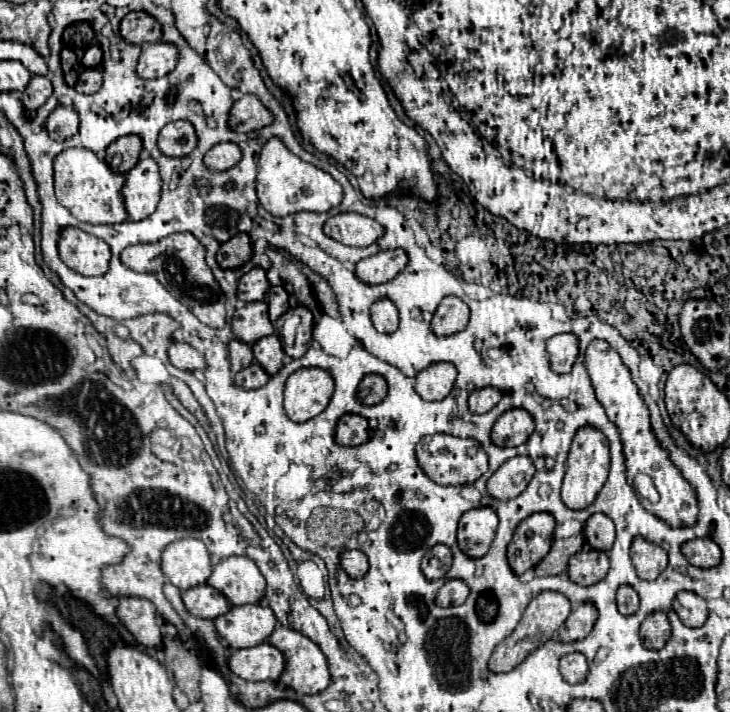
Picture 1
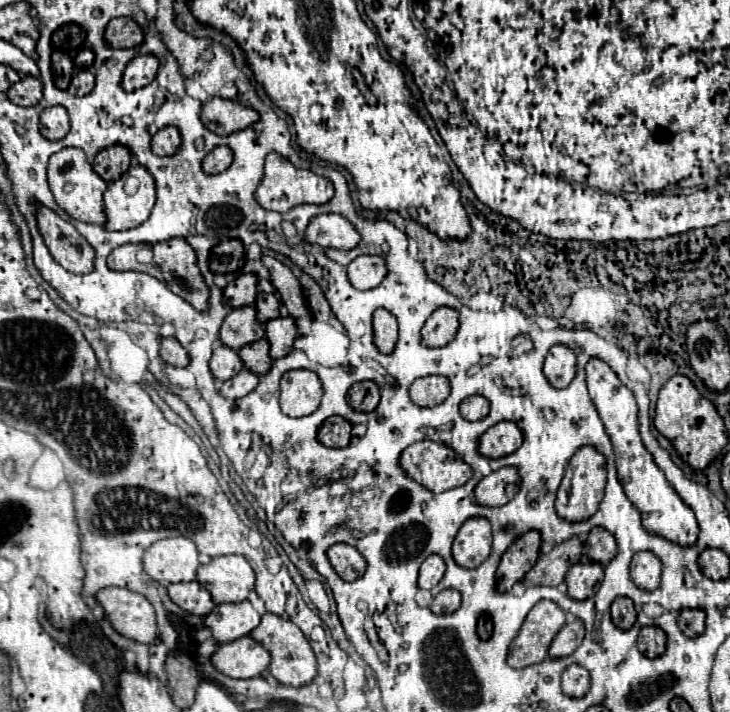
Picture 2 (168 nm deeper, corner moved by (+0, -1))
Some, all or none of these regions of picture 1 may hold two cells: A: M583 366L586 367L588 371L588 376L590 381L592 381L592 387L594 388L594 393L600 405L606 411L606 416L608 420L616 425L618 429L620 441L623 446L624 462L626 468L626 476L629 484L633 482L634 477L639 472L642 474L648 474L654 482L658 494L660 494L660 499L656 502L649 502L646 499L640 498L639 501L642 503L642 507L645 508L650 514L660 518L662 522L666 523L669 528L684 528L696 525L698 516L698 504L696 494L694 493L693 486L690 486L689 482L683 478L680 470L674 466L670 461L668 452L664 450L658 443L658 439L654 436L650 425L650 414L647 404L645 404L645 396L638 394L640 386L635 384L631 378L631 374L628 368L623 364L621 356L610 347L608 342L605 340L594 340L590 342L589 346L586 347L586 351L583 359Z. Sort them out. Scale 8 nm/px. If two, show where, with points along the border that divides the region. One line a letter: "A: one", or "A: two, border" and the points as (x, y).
A: one

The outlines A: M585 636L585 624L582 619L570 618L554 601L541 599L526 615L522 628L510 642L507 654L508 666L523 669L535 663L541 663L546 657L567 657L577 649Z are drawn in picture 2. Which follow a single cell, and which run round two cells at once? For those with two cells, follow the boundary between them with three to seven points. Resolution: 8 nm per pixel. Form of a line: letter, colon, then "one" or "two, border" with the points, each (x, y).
A: two, border (568, 618), (551, 640), (547, 651), (549, 655)

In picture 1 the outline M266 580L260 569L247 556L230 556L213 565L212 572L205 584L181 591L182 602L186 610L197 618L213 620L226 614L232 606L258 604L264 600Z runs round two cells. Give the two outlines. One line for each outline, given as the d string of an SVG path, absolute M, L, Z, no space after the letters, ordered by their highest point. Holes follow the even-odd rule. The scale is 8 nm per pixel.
M230 556L213 565L205 583L226 597L228 605L258 604L267 586L260 569L247 556Z
M208 584L181 591L181 596L186 610L197 618L214 621L218 616L222 616L230 610L226 597Z

